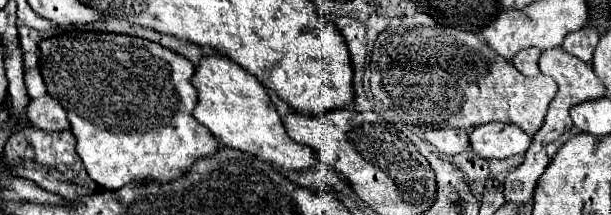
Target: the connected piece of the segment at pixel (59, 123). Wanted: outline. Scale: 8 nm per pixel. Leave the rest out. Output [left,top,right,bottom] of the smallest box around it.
[27,96,69,132]

